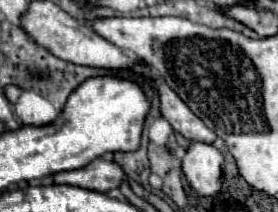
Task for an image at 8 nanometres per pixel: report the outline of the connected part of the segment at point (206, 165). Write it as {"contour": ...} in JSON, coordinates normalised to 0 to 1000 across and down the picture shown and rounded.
{"contour":[[[691,670],[655,745],[655,802],[719,925],[770,925],[799,877],[806,736],[763,679]]]}

